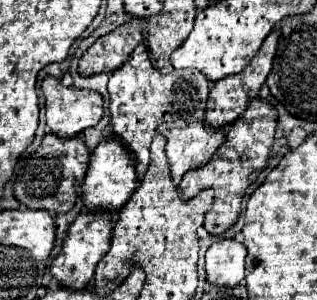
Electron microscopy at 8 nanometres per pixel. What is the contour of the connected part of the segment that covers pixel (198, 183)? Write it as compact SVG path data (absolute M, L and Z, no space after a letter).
M253 98L249 102L247 110L243 112L243 116L239 116L235 122L231 122L227 126L225 142L217 148L213 160L203 166L191 168L183 176L183 180L179 184L179 192L183 198L195 196L203 188L215 190L213 208L205 214L205 228L209 234L219 236L237 222L239 210L241 210L241 200L243 200L247 186L267 166L267 160L271 156L271 146L275 140L275 128L277 128L277 110L273 108L273 104L269 104L263 98Z

